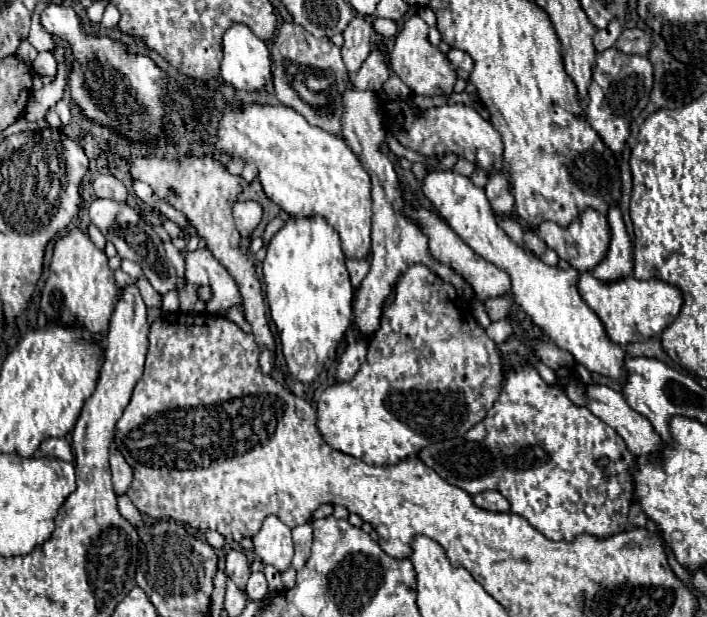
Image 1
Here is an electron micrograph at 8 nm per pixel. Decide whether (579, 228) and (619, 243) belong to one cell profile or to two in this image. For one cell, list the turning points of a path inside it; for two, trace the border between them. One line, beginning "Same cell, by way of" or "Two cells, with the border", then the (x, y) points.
Two cells, with the border (591, 271), (606, 256), (606, 251), (609, 247), (610, 230), (606, 216)

